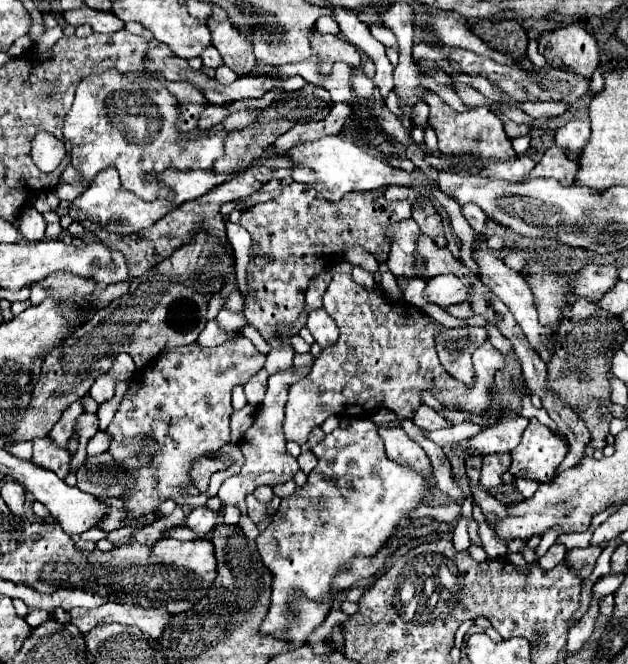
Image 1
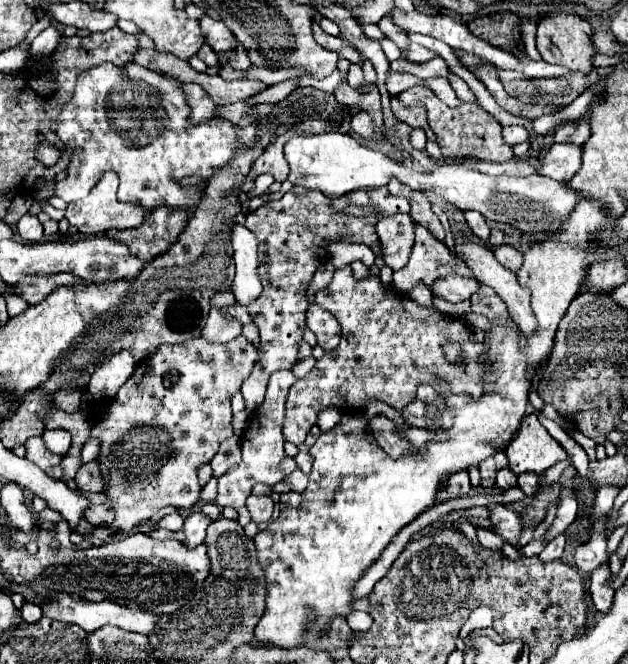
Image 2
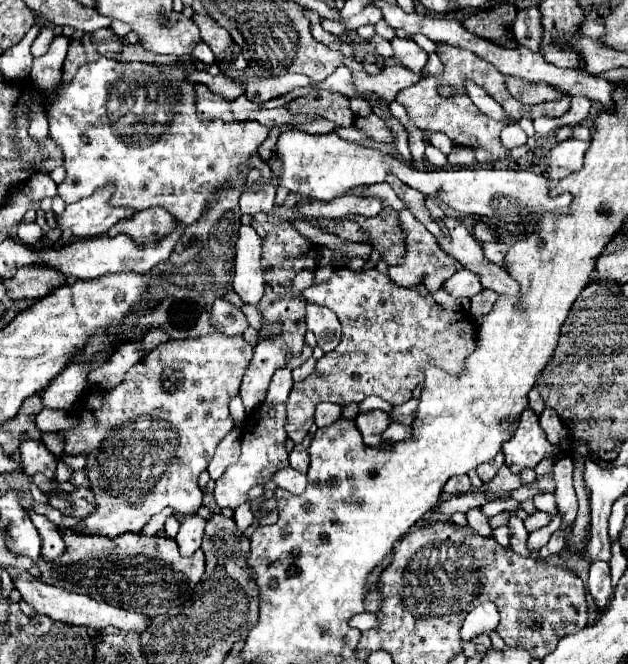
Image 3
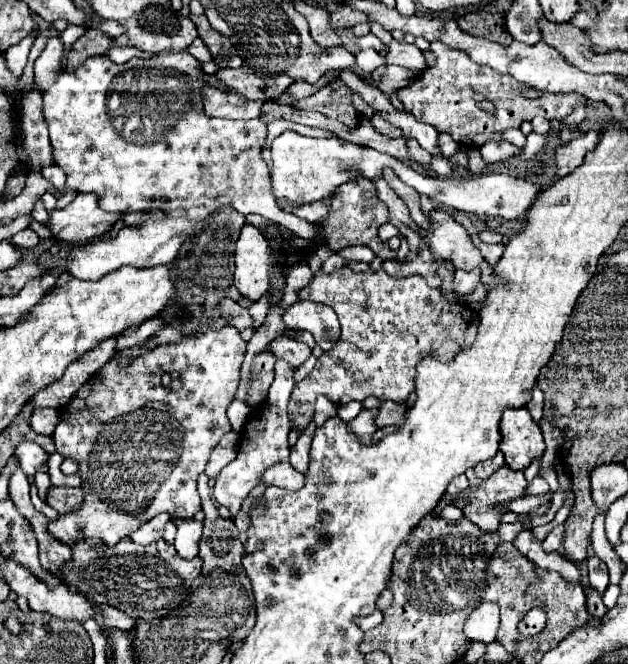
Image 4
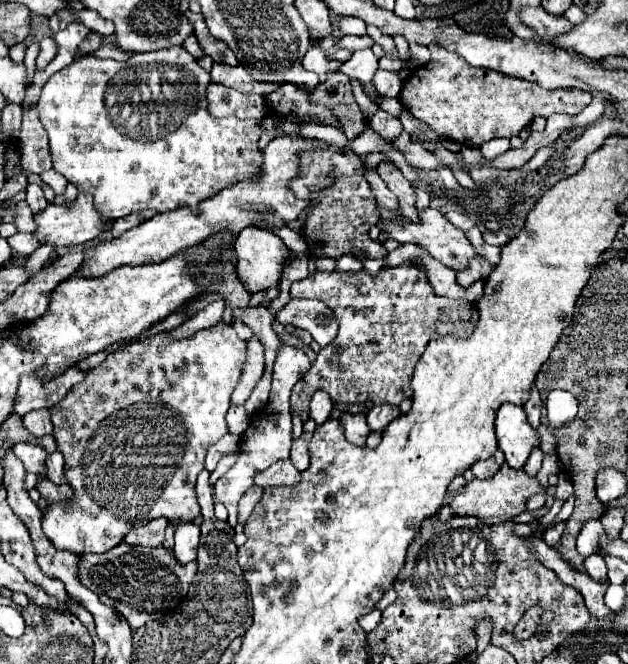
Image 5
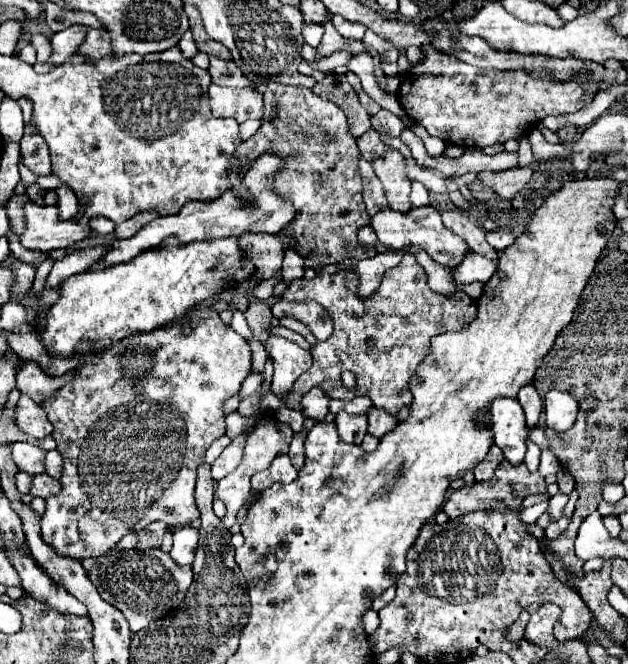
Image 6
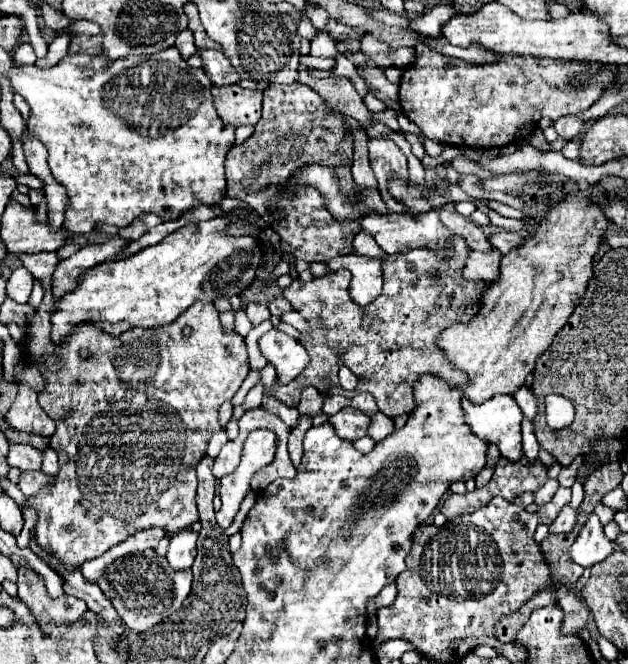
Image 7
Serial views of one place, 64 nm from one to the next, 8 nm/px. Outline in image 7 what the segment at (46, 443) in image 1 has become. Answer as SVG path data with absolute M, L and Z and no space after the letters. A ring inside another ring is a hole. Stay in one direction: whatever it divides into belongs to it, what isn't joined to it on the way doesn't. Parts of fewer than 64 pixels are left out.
M10 444L8 464L20 470L40 470L42 466L42 452L30 444Z

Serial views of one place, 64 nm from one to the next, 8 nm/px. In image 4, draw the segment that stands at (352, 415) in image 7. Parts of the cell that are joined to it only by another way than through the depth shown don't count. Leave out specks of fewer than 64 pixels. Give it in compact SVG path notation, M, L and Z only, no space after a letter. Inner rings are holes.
M378 408L372 410L362 410L354 422L348 422L348 428L352 434L356 434L364 444L370 444L372 434L378 430L376 428L376 416L378 416Z

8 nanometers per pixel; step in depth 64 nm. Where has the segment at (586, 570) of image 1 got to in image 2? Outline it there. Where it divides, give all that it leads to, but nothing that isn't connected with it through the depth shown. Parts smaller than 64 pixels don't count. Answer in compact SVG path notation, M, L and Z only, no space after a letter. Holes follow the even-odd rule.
M608 518L598 520L594 524L592 540L588 544L584 544L584 546L576 546L576 550L574 550L574 564L576 564L576 568L580 568L586 574L590 574L606 558L606 536L604 536L606 520Z

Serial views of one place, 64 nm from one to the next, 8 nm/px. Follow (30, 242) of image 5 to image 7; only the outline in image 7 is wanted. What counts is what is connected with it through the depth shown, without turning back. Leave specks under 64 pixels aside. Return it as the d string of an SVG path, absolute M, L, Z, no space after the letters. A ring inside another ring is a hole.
M36 252L36 254L18 254L20 262L32 272L32 276L36 280L42 282L44 286L44 300L40 304L40 308L36 310L34 314L34 320L32 324L28 326L28 346L24 348L26 352L30 352L30 358L32 362L36 362L36 366L42 370L44 378L46 378L46 390L40 392L38 396L38 402L42 406L42 410L52 418L56 420L56 432L52 434L52 448L58 452L60 456L60 472L56 474L54 478L54 484L52 486L46 486L42 488L36 496L30 496L28 498L28 506L34 506L38 510L38 522L36 522L36 528L34 528L34 536L36 536L36 542L46 550L46 552L52 552L52 556L56 556L64 566L68 568L76 568L76 566L82 566L82 562L86 560L92 560L92 558L98 558L102 556L108 548L112 548L114 544L120 544L124 542L128 536L132 536L134 532L138 530L144 530L144 528L166 528L168 534L174 534L174 532L180 532L188 526L192 526L196 520L198 520L198 510L196 510L196 466L198 462L206 456L206 448L208 448L208 442L210 442L210 436L218 430L222 430L220 422L218 422L218 410L222 406L222 402L230 400L240 384L244 382L246 374L250 372L250 366L248 366L248 352L246 352L246 342L240 334L236 332L226 332L218 320L218 310L214 308L214 304L210 302L196 302L192 308L188 308L182 316L176 318L176 322L168 324L168 326L160 326L160 328L154 328L154 330L144 330L144 328L132 328L116 338L112 336L106 336L104 332L100 332L100 329L94 324L80 324L76 326L76 330L66 338L66 342L62 346L56 346L52 344L50 340L50 330L52 330L52 324L50 324L50 316L54 312L54 304L56 300L52 298L52 292L50 292L50 280L52 280L52 272L58 264L58 258L56 258L56 252ZM82 348L88 348L90 350L90 356L88 358L80 358L80 350ZM44 352L50 352L50 354L56 354L64 360L64 366L60 372L52 374L44 368L42 364L42 354Z

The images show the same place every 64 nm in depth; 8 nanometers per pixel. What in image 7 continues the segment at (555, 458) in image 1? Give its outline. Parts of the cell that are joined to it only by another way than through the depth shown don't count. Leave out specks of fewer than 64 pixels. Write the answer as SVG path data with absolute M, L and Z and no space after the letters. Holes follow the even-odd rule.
M494 396L484 404L462 400L466 422L478 438L498 446L504 458L518 462L522 458L520 424L524 414L512 396Z

